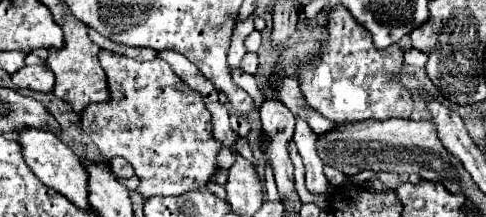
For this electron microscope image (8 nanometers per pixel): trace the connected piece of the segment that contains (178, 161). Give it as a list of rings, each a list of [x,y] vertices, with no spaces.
[[[100,51],[100,63],[108,75],[112,99],[106,105],[92,105],[82,115],[82,129],[90,135],[100,153],[106,159],[124,157],[134,167],[136,177],[140,179],[136,191],[144,199],[154,195],[184,195],[204,187],[218,169],[216,157],[222,149],[222,143],[212,137],[212,121],[202,95],[182,83],[170,65],[166,65],[162,59],[140,63],[112,51]]]

